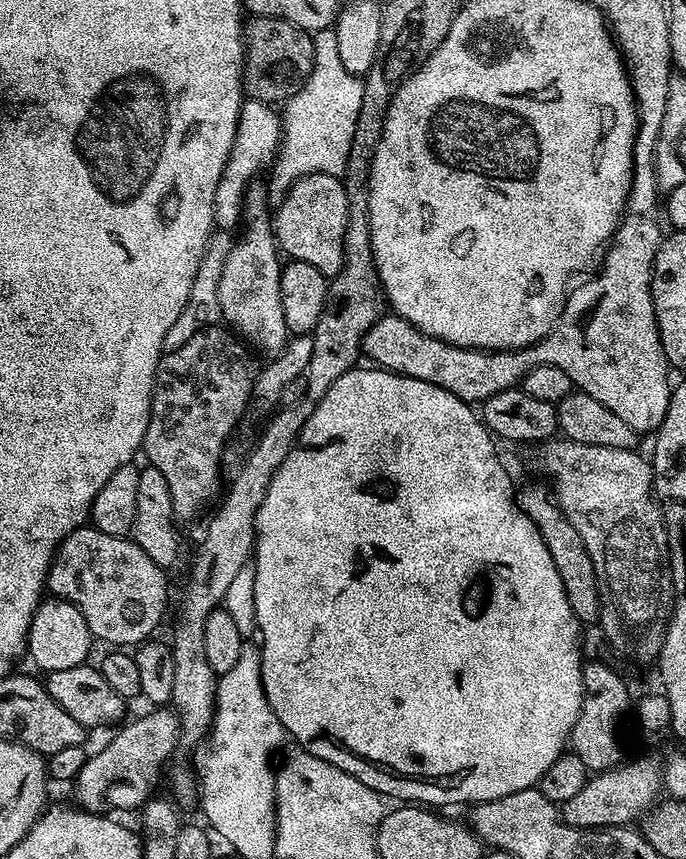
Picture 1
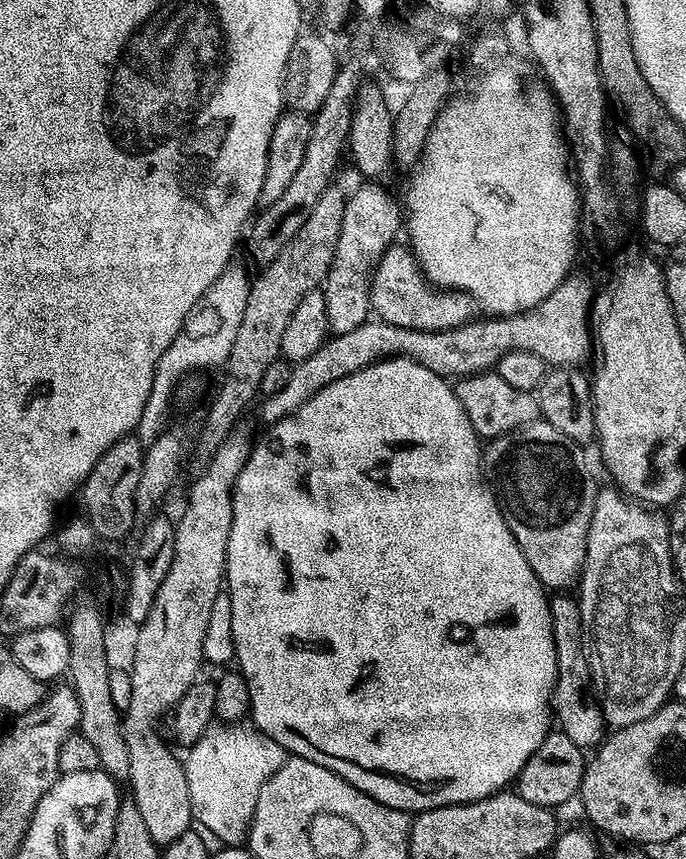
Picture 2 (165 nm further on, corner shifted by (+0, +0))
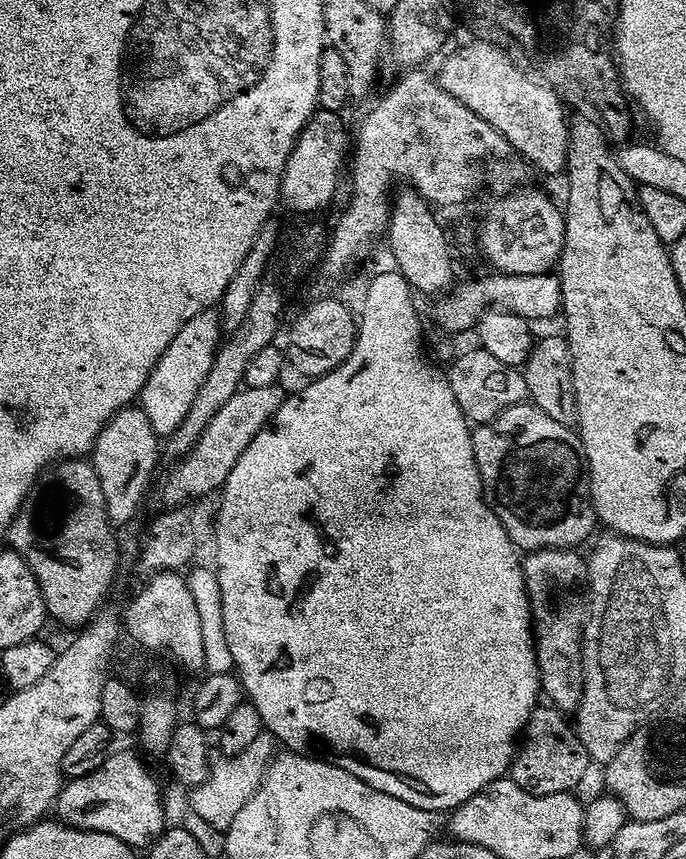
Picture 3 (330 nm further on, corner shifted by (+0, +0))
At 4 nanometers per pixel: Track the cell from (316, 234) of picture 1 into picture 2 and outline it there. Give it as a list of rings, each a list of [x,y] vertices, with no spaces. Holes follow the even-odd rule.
[[[394,242],[376,261],[368,286],[371,311],[387,324],[437,332],[469,323],[471,303],[463,293],[448,293],[432,287],[421,275],[411,251],[403,243]]]

